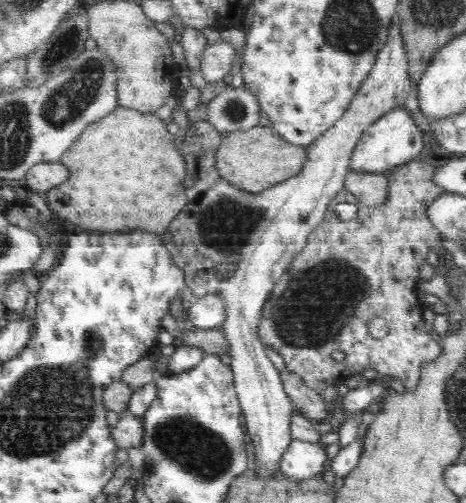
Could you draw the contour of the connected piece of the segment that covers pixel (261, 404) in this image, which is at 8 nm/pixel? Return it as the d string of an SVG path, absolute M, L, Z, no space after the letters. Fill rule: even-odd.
M396 16L390 22L390 34L384 46L379 48L374 66L370 74L359 86L348 110L334 123L332 128L326 130L320 138L306 147L307 161L301 171L285 181L279 182L266 190L252 193L232 185L228 179L222 178L216 166L216 153L224 133L216 129L210 121L196 121L188 126L184 134L181 153L186 157L186 197L188 202L182 214L174 217L168 229L161 236L168 242L169 254L174 262L185 272L186 285L195 292L196 299L206 294L218 294L226 306L226 320L220 324L224 337L230 343L228 355L231 358L231 370L234 374L234 386L239 405L246 419L246 429L254 445L255 466L254 471L260 478L273 477L274 471L280 470L279 464L284 451L291 443L290 420L294 417L294 405L290 402L281 380L281 374L267 357L267 348L259 340L257 326L262 314L262 308L270 297L278 278L284 274L286 266L292 263L295 256L306 246L308 235L322 222L326 209L333 196L338 194L345 186L345 178L349 172L351 152L358 139L378 118L390 113L394 109L414 110L418 107L418 83L410 78L408 55L403 41L403 30L400 17ZM232 263L236 265L236 272L230 278L218 278L215 268L218 264Z

